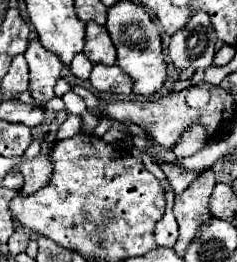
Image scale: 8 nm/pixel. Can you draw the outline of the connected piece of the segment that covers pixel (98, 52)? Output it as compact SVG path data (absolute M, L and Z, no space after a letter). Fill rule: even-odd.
M87 23L87 37L85 37L85 57L93 65L113 65L115 63L115 47L111 37L103 25Z

